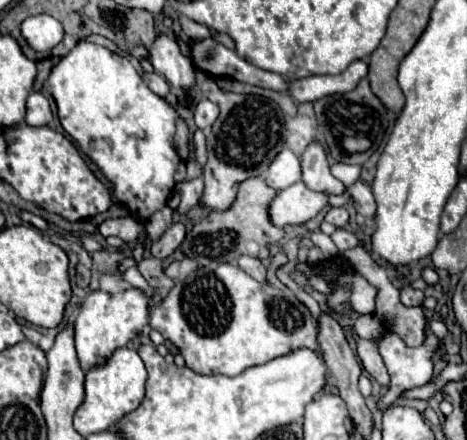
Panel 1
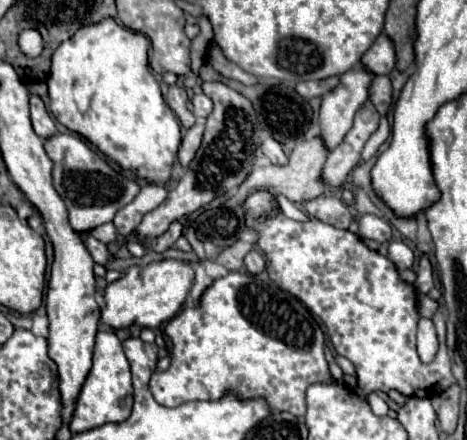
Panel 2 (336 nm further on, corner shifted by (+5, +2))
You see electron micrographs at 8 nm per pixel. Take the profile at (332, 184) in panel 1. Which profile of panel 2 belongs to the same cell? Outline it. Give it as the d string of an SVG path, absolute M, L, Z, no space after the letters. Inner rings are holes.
M356 66L340 76L340 84L332 92L322 96L320 136L324 138L328 150L336 148L352 128L356 110L368 100L370 82L372 74L364 66Z

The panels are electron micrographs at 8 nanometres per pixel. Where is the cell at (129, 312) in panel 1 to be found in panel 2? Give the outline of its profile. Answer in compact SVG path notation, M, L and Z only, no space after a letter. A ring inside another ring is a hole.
M164 258L148 266L132 266L120 280L106 286L106 306L100 310L100 320L112 326L114 330L128 328L134 322L138 322L138 326L142 328L156 328L162 322L174 318L174 314L178 314L178 310L186 302L192 282L194 268L190 266L190 262L184 260Z

